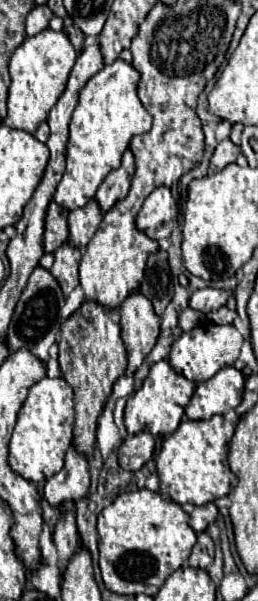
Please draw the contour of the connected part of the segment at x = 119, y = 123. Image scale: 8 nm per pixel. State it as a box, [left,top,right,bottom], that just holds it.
[55,59,151,209]

